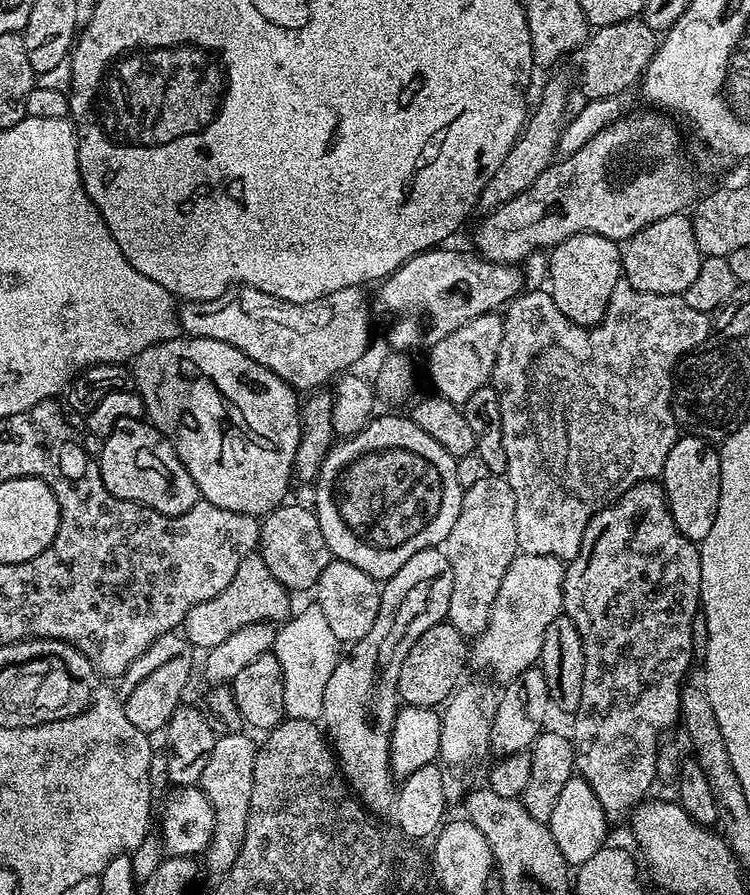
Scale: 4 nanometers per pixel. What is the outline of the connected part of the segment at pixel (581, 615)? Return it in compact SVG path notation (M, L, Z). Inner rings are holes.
M643 480L635 484L615 504L603 508L590 522L584 531L582 546L573 560L567 561L564 569L564 611L563 615L574 622L578 634L582 638L584 651L584 670L582 674L582 702L574 714L576 720L572 724L570 739L572 747L576 749L576 772L594 790L598 802L602 806L609 821L616 822L629 815L636 805L649 795L656 778L656 751L660 748L660 741L667 728L677 727L680 715L680 692L689 679L688 667L694 664L692 658L692 623L700 608L700 579L702 566L700 565L700 549L693 541L686 539L674 526L674 518L670 514L668 499L664 493L663 483L656 480Z

